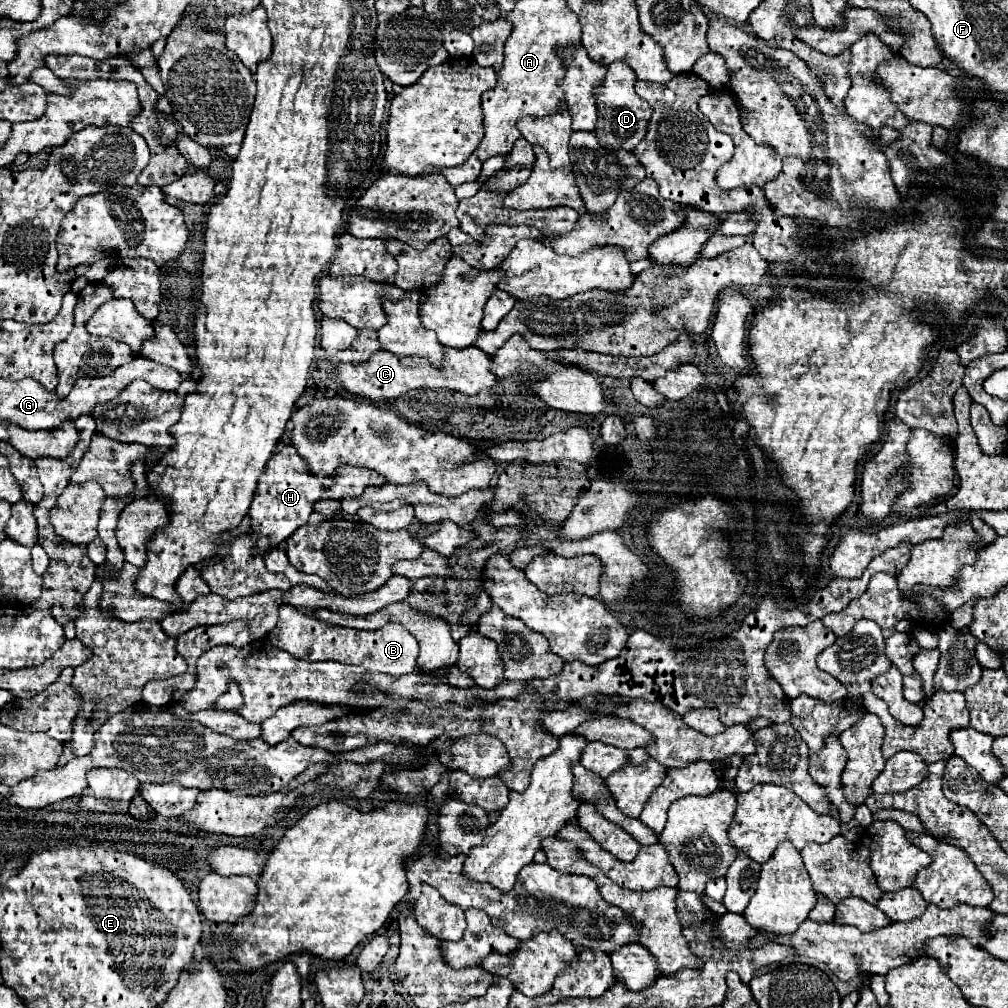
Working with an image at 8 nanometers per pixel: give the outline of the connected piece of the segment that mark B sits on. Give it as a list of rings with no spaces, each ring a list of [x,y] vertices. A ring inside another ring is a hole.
[[[281,606],[279,608],[279,622],[269,632],[269,642],[277,648],[283,648],[295,658],[303,658],[309,662],[323,662],[323,660],[337,660],[343,664],[363,666],[371,672],[385,672],[391,676],[409,674],[409,670],[415,670],[417,660],[417,640],[401,626],[387,624],[379,630],[365,632],[355,628],[343,628],[333,626],[329,622],[321,622],[313,618],[311,614],[303,614],[301,610],[293,610],[293,606]]]

